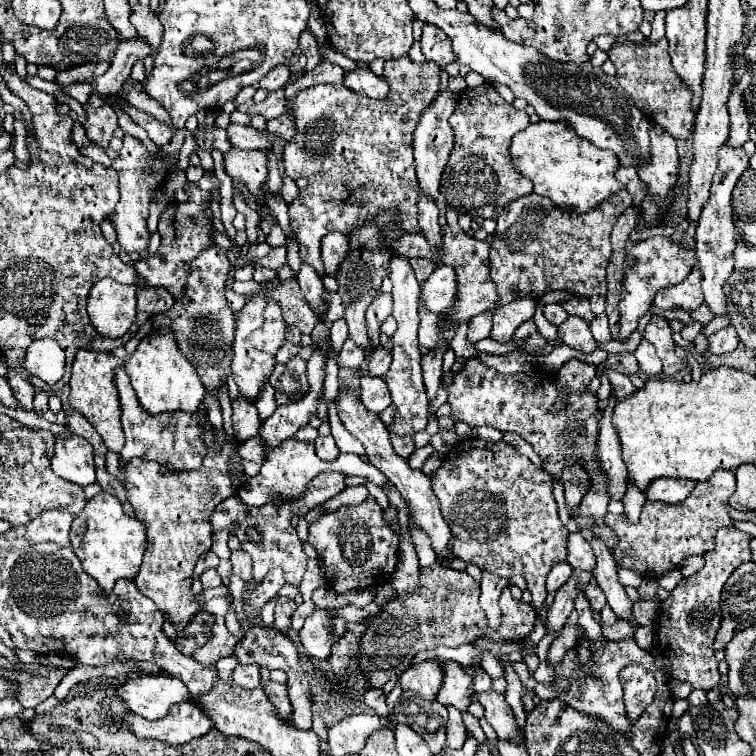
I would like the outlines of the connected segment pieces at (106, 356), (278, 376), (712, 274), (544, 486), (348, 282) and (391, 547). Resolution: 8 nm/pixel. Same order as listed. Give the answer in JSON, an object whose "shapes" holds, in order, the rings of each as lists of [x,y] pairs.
{"shapes":[[[[78,351],[72,377],[70,377],[70,405],[72,409],[80,411],[88,423],[98,431],[108,451],[120,453],[124,447],[124,433],[120,427],[120,405],[118,405],[118,391],[114,389],[114,365],[122,365],[122,359],[112,357],[110,353],[94,353],[94,351]]],[[[292,357],[284,365],[276,365],[270,385],[274,385],[276,391],[276,405],[290,405],[294,401],[300,401],[308,389],[308,373],[306,373],[306,361],[300,357]]],[[[722,145],[718,157],[720,159],[718,159],[718,169],[714,173],[710,199],[706,201],[706,205],[702,209],[702,215],[700,215],[700,221],[698,221],[698,229],[696,229],[696,255],[698,255],[698,269],[702,271],[704,301],[712,309],[714,317],[728,315],[726,297],[724,297],[724,291],[722,291],[722,285],[724,285],[724,281],[728,279],[728,275],[734,269],[734,255],[732,253],[734,253],[734,247],[736,247],[736,229],[734,229],[734,223],[732,223],[730,197],[732,197],[732,189],[734,189],[738,177],[748,167],[748,157],[746,157],[742,147],[730,149],[728,145]]],[[[468,437],[462,441],[462,453],[455,449],[455,445],[449,452],[447,457],[442,461],[442,467],[436,471],[436,475],[432,477],[432,487],[434,487],[434,495],[438,497],[440,505],[442,505],[442,515],[446,517],[446,521],[450,523],[450,529],[452,529],[452,541],[448,545],[450,553],[466,563],[474,563],[478,565],[482,571],[490,571],[490,573],[498,573],[500,577],[506,577],[510,579],[512,575],[522,575],[528,585],[530,585],[530,593],[532,593],[532,607],[538,611],[542,605],[544,605],[544,599],[546,599],[546,587],[544,587],[544,581],[546,581],[546,575],[548,571],[552,569],[552,565],[556,563],[562,563],[566,561],[566,539],[568,539],[568,529],[564,527],[564,523],[558,519],[558,511],[556,511],[556,501],[552,497],[552,477],[544,471],[544,469],[538,469],[528,457],[520,455],[512,445],[508,445],[506,441],[498,441],[498,443],[492,443],[492,441],[484,441],[480,437]]],[[[370,225],[370,229],[362,229],[362,241],[366,241],[366,245],[370,245],[370,249],[358,249],[358,245],[354,245],[354,241],[350,241],[352,251],[350,257],[346,257],[346,261],[342,261],[340,271],[338,271],[338,283],[340,283],[340,297],[346,303],[346,313],[344,319],[348,323],[348,337],[366,353],[372,351],[372,343],[370,337],[366,333],[366,321],[364,321],[364,313],[366,307],[370,305],[370,301],[376,297],[376,289],[380,289],[382,279],[390,273],[388,271],[388,263],[390,263],[390,251],[386,249],[378,249],[376,245],[378,239],[378,229],[374,229],[374,225]]],[[[374,497],[366,499],[360,505],[346,505],[334,513],[322,515],[316,523],[310,525],[308,543],[324,561],[326,579],[336,593],[352,589],[374,589],[392,581],[398,563],[400,539],[390,527],[386,527],[382,507]]]]}

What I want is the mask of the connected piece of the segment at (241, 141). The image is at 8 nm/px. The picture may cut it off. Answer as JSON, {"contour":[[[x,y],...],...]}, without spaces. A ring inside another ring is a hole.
{"contour":[[[230,124],[228,129],[228,141],[232,147],[238,147],[238,149],[266,149],[270,147],[278,135],[272,135],[268,131],[264,133],[258,133],[256,129],[252,129],[252,126],[244,126],[239,124]]]}

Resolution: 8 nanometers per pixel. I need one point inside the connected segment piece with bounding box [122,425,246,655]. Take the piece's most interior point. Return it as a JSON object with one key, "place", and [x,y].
{"place":[175,507]}

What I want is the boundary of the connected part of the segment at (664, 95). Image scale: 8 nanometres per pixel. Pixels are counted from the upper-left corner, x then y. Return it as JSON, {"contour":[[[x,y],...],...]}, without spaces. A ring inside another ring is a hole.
{"contour":[[[662,37],[660,41],[652,43],[650,39],[644,39],[640,43],[614,43],[608,51],[608,59],[616,61],[616,77],[622,89],[632,97],[632,101],[642,109],[642,113],[648,117],[648,121],[658,123],[662,129],[666,129],[674,139],[688,139],[692,125],[694,125],[694,113],[692,113],[692,93],[678,81],[678,75],[670,63],[668,45]]]}

